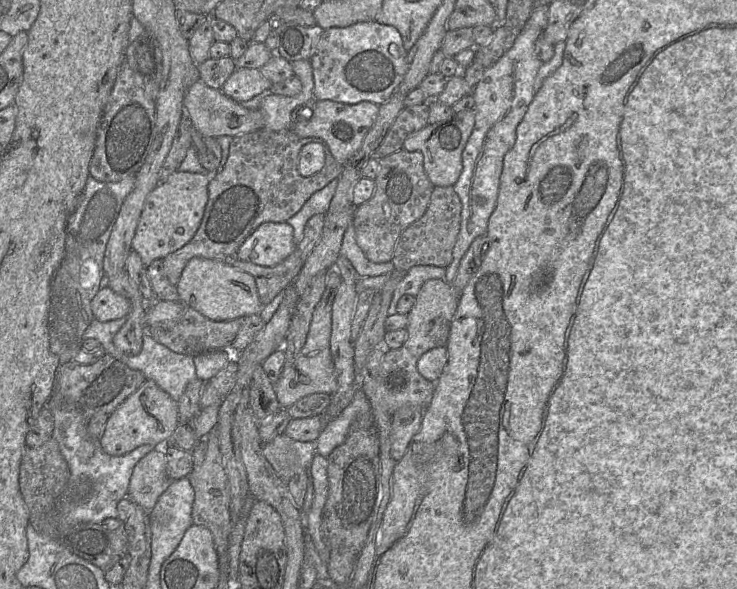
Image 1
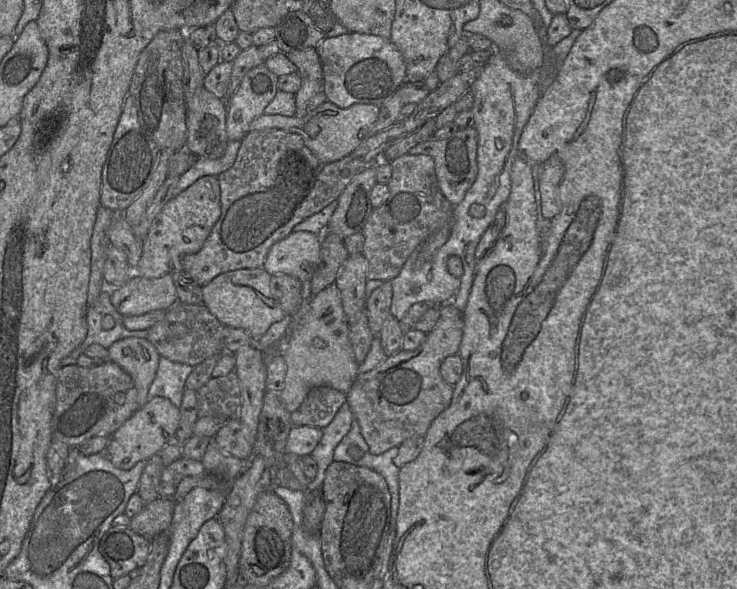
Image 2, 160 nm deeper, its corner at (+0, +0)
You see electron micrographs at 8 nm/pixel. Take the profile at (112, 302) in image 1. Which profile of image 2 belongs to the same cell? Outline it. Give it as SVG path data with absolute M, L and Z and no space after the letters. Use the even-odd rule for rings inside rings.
M135 273L121 287L110 289L110 299L122 316L168 310L178 303L171 274L149 279Z

